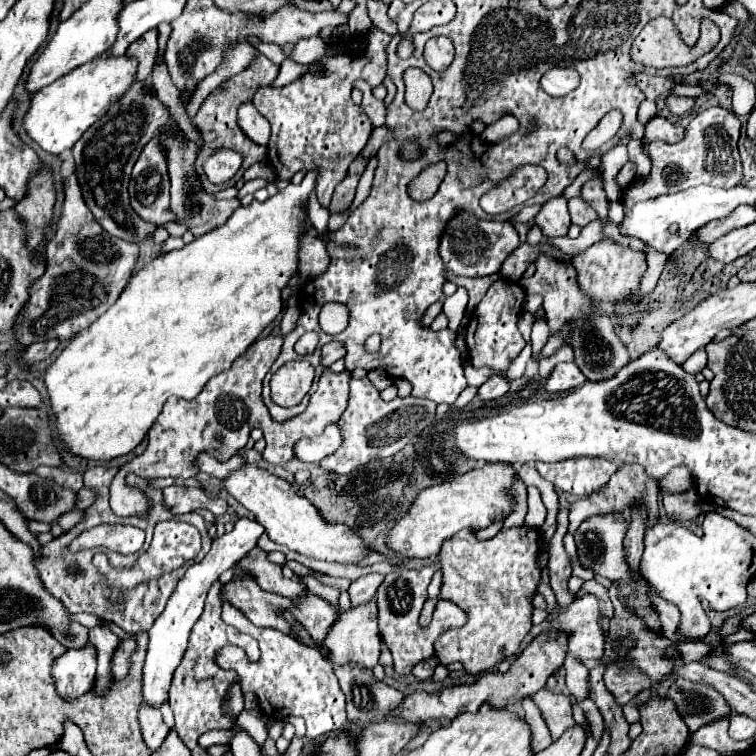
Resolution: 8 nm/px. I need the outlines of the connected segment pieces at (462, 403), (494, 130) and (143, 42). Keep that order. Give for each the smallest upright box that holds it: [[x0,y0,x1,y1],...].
[[453,386,478,410],[481,117,519,143],[127,29,157,81]]

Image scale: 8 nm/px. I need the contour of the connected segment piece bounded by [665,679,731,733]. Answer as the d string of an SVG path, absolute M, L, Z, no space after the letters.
M677 679L669 687L665 697L675 703L679 715L683 717L691 733L695 733L703 725L709 725L717 719L725 719L731 715L731 707L727 705L725 697L703 683Z

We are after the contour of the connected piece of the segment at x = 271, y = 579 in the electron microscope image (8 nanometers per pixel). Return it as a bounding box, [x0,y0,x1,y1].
[239,547,301,597]

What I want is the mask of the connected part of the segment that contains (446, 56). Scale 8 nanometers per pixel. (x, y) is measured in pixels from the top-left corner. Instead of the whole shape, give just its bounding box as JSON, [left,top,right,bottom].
[423,35,455,71]

